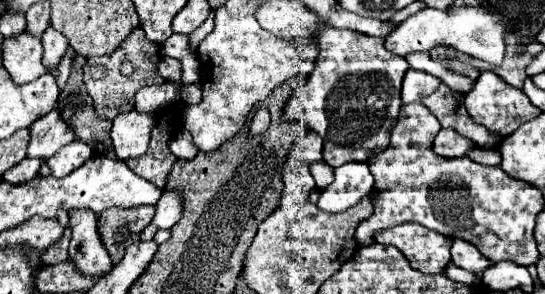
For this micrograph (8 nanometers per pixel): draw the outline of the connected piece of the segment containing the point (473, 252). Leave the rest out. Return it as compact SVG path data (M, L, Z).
M453 240L451 256L453 256L455 266L475 272L475 274L481 274L481 272L485 272L485 268L491 266L491 260L485 258L473 244L469 244L465 240Z

